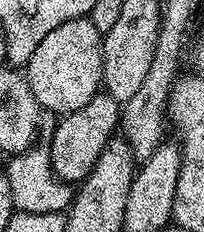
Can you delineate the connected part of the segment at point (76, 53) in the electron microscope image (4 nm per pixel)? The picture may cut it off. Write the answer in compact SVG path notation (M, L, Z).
M88 17L72 19L56 29L51 29L43 41L31 53L23 74L29 81L29 88L42 112L58 117L83 109L91 97L95 97L103 87L103 45L102 35Z

